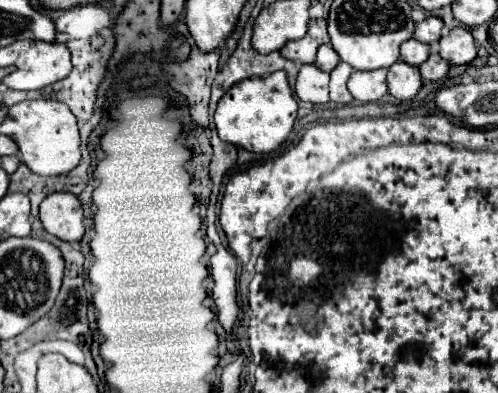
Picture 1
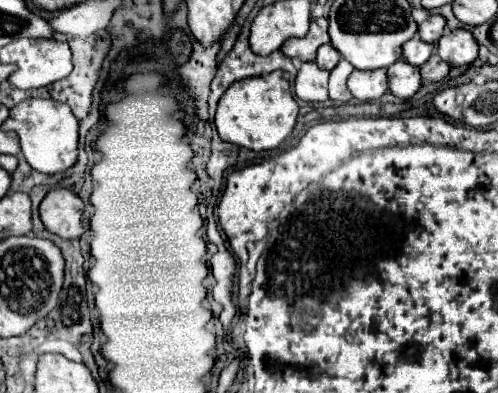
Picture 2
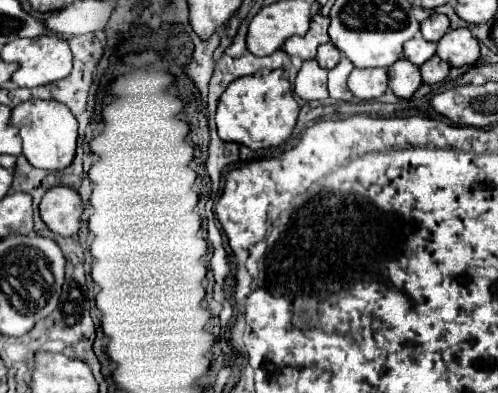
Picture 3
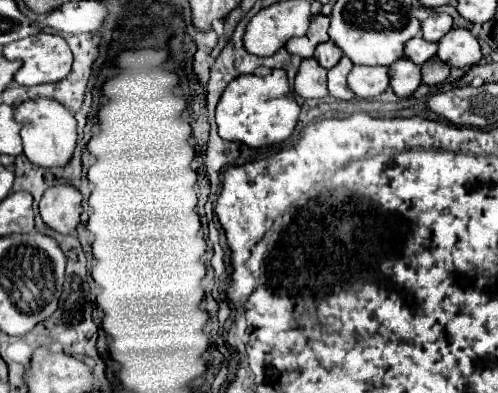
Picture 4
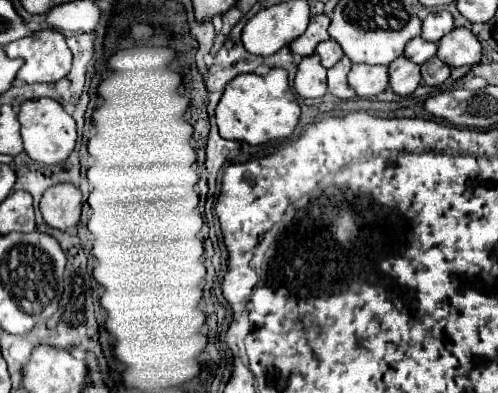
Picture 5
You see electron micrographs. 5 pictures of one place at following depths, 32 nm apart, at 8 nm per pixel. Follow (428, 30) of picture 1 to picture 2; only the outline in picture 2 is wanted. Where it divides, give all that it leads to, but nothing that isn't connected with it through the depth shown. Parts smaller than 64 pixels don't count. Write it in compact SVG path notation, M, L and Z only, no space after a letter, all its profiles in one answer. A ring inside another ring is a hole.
M432 14L428 20L424 20L420 26L418 26L418 34L424 42L438 42L440 36L444 34L444 28L446 28L446 18L440 16L440 14Z

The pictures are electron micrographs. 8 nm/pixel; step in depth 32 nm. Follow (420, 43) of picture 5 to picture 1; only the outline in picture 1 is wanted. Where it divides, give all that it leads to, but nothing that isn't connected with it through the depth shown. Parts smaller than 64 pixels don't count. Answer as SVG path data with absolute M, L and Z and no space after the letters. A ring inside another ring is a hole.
M410 38L400 46L400 60L412 66L420 66L422 62L426 62L430 56L430 46L428 44L420 44L418 40Z

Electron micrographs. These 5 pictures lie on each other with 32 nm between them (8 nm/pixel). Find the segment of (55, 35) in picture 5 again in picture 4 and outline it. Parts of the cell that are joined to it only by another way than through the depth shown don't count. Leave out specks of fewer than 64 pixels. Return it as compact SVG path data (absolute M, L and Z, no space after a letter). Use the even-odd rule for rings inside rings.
M38 32L36 36L10 42L2 48L2 52L8 60L22 60L24 62L22 68L14 76L14 80L18 84L24 84L24 86L58 82L58 80L66 78L70 68L72 68L72 52L70 52L66 40L62 36L56 36L56 34L50 34L50 32Z

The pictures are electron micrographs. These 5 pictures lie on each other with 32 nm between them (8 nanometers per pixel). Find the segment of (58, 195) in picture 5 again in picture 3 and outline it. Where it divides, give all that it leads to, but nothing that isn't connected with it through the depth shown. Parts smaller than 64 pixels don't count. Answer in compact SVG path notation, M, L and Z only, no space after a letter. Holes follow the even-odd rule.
M70 186L50 188L40 202L40 216L44 224L60 236L76 236L80 230L82 200Z

